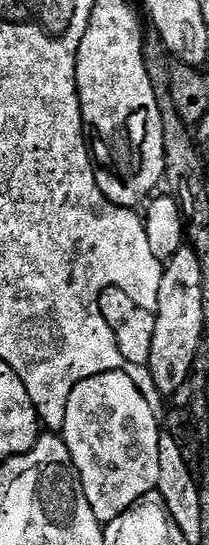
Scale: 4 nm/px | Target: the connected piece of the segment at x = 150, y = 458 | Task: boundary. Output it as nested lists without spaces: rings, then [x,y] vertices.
[[[124,371],[100,373],[91,379],[83,379],[75,391],[71,391],[63,436],[97,521],[114,521],[156,490],[159,439],[163,436],[157,421],[158,414],[147,407],[147,399],[143,399],[139,387],[131,383]]]

